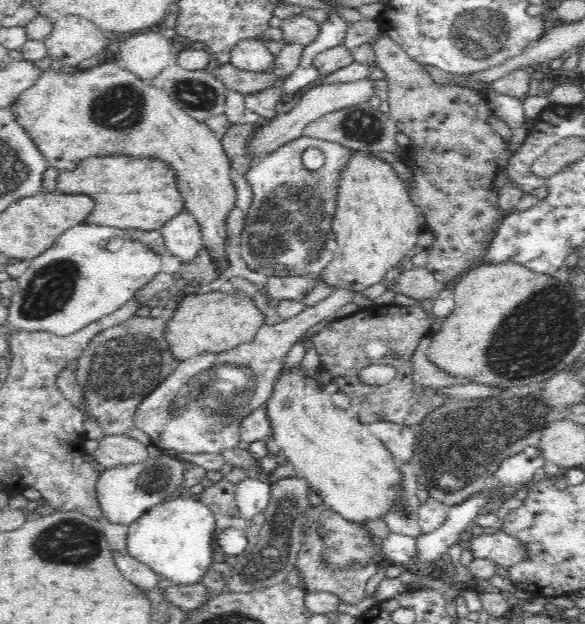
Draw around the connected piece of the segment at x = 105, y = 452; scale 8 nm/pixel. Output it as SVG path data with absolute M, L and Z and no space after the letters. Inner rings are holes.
M104 435L89 450L106 468L138 464L149 459L148 444L126 435Z

